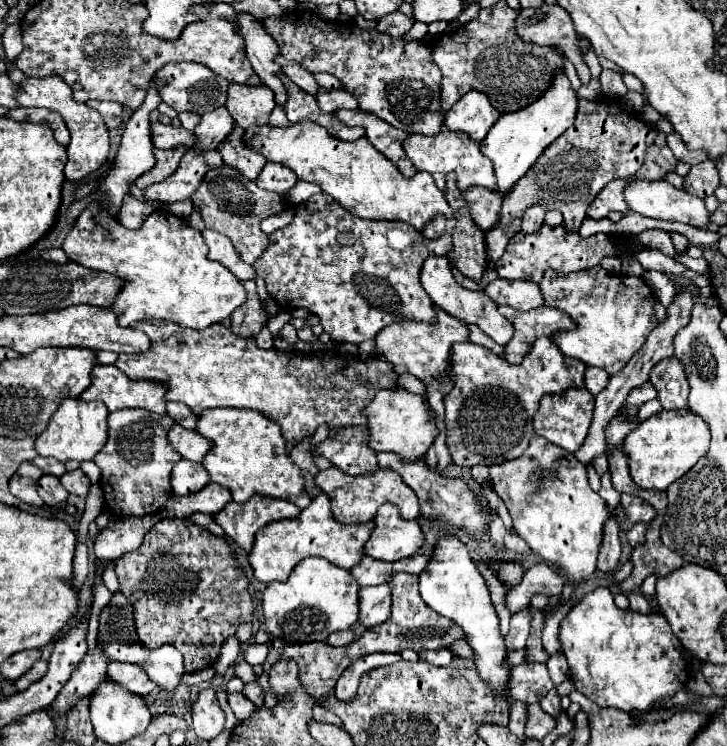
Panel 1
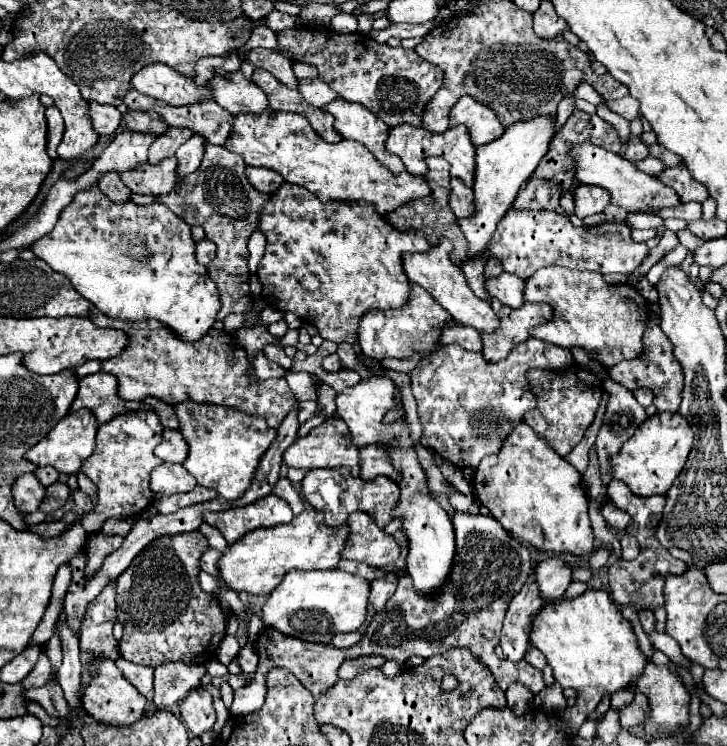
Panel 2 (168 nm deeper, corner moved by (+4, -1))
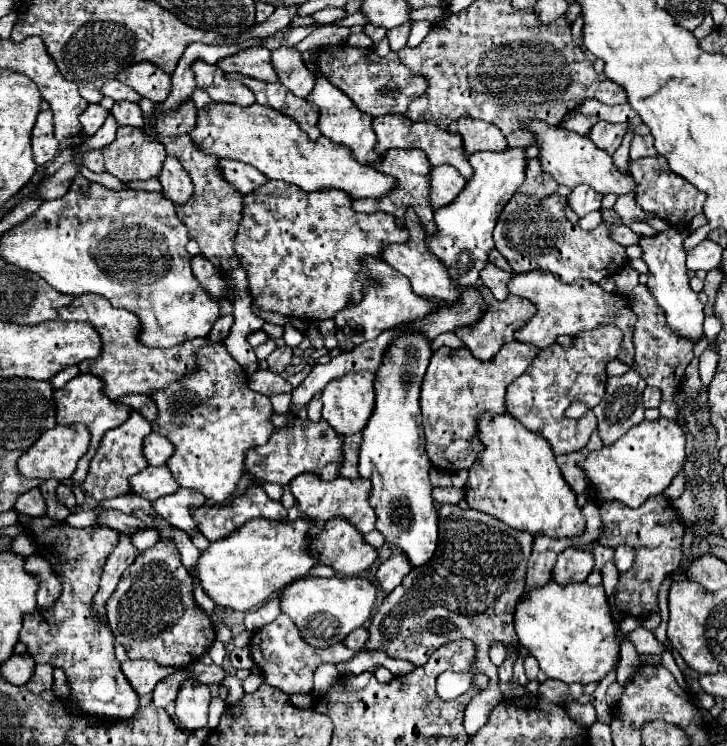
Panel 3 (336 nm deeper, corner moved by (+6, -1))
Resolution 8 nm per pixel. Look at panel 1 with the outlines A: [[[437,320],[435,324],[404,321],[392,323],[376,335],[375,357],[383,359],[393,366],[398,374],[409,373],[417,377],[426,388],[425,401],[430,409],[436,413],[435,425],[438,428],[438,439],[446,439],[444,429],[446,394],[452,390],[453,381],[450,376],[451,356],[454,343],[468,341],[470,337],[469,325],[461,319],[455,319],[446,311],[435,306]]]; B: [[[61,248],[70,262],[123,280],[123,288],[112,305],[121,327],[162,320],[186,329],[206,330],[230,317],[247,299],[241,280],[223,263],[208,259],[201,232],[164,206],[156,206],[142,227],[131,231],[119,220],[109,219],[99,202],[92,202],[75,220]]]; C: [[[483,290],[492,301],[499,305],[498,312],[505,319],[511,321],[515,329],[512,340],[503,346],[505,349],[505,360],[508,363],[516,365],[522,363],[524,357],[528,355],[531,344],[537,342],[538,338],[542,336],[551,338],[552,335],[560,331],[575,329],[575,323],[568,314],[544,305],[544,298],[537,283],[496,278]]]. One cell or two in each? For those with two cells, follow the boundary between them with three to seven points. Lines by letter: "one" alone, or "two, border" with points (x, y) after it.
A: one
B: one
C: two, border (543, 305), (525, 311), (517, 310), (506, 304), (499, 306)

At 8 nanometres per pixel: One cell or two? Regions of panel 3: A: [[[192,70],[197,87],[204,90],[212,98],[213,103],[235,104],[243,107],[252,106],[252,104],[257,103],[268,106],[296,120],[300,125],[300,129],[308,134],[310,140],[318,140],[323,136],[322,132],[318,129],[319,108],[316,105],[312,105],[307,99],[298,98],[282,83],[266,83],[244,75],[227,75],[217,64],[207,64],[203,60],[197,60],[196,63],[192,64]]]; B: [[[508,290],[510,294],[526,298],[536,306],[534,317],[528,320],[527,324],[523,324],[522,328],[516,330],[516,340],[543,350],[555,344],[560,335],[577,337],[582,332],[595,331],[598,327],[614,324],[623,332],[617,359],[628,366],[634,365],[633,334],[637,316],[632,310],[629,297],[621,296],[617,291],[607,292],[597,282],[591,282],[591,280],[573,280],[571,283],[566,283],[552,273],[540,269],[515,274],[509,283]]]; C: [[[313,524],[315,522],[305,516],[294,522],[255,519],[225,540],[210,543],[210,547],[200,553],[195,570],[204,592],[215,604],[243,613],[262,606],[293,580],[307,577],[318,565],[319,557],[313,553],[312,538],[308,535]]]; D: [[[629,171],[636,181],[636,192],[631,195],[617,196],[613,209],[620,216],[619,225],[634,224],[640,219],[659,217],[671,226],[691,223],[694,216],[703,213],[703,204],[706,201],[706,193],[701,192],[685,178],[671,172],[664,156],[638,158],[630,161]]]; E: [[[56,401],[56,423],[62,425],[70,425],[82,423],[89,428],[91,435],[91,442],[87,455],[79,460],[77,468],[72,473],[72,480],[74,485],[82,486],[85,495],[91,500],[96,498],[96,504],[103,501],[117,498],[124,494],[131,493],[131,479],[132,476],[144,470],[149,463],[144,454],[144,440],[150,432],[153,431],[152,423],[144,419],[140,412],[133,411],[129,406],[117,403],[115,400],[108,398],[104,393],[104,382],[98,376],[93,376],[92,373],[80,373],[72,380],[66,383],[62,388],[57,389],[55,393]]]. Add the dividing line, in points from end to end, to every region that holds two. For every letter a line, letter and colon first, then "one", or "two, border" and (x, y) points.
A: two, border (226, 77), (236, 78), (243, 83), (255, 96), (256, 102)
B: one
C: one
D: two, border (634, 194), (635, 201), (645, 211), (654, 212), (657, 215)
E: two, border (132, 410), (122, 423), (110, 428), (101, 436), (88, 460), (82, 485)

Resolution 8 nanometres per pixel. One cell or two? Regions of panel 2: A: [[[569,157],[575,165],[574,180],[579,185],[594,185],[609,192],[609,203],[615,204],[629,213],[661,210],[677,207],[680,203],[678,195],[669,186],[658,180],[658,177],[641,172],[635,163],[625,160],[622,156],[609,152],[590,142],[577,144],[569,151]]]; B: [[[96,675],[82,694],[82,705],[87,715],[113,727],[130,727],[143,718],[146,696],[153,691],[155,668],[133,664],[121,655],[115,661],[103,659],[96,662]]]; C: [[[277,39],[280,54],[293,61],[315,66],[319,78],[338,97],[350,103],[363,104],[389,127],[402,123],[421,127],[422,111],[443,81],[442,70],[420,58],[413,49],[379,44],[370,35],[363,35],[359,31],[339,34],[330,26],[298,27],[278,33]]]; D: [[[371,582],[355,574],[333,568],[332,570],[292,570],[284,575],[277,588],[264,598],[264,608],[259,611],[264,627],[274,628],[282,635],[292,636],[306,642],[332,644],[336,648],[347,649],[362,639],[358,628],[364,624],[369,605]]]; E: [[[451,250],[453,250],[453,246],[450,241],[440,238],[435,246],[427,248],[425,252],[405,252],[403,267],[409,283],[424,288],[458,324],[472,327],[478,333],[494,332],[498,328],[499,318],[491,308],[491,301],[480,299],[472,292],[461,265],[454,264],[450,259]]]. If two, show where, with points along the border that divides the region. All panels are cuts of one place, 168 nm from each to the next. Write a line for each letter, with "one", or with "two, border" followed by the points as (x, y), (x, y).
A: one
B: two, border (115, 661), (115, 665), (121, 674), (145, 697)
C: one
D: two, border (357, 631), (337, 633), (331, 639), (331, 642)
E: one

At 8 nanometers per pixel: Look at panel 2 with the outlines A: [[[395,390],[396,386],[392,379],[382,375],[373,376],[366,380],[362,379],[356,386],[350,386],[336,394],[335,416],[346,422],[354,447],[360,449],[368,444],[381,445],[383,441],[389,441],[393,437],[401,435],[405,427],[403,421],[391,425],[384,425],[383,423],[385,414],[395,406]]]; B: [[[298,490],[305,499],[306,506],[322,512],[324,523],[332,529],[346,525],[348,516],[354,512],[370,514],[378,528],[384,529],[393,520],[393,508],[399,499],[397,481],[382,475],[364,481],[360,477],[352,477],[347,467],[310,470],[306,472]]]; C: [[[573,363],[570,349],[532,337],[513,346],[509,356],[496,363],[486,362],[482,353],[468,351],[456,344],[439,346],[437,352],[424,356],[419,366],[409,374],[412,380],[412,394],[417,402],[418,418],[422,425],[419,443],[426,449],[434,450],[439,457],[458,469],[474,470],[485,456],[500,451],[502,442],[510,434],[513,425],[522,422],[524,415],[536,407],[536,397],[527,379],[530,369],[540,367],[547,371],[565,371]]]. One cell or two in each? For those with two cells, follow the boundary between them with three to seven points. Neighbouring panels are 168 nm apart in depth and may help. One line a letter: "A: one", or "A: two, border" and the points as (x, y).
A: one
B: one
C: one

